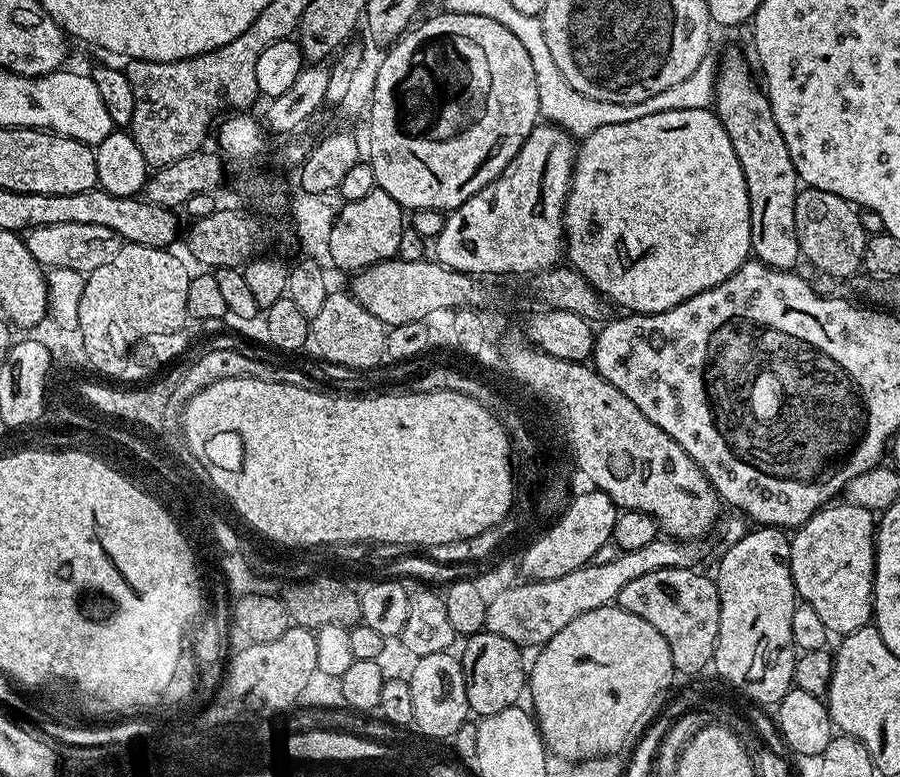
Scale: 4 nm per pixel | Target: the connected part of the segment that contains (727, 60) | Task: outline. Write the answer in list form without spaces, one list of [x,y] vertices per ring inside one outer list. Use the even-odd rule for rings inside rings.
[[[728,48],[718,56],[714,111],[726,134],[730,134],[730,143],[734,146],[734,154],[738,154],[746,178],[752,256],[767,268],[795,269],[802,257],[796,229],[798,177],[794,162],[790,162],[786,138],[782,138],[782,130],[778,130],[778,122],[774,122],[774,110],[767,91],[758,83],[757,77],[756,80],[752,77],[743,54],[736,48]]]

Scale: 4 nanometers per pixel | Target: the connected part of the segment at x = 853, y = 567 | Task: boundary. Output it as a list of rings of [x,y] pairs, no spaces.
[[[836,502],[813,514],[805,524],[795,529],[790,536],[790,570],[797,597],[803,603],[814,606],[829,633],[843,638],[854,630],[869,627],[874,616],[872,583],[876,581],[876,526],[873,513],[862,506]]]

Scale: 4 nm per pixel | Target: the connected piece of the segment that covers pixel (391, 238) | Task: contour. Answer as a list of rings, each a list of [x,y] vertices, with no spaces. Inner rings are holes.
[[[378,187],[366,194],[366,198],[347,201],[330,230],[330,253],[337,269],[345,268],[348,274],[355,274],[371,264],[393,259],[405,227],[405,209]]]

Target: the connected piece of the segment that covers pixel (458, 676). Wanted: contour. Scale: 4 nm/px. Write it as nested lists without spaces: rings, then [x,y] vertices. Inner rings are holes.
[[[446,651],[419,657],[413,668],[412,677],[407,681],[414,701],[412,724],[424,735],[421,737],[431,738],[436,742],[446,741],[447,736],[448,739],[455,737],[457,730],[470,720],[464,666],[452,655],[451,651]]]

